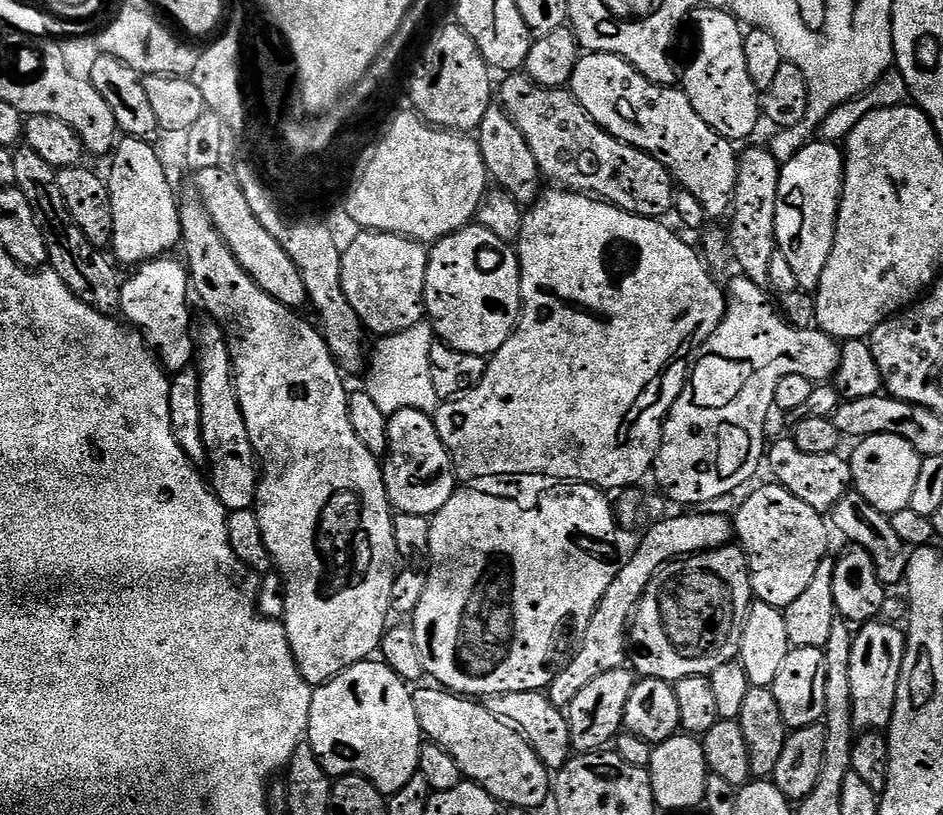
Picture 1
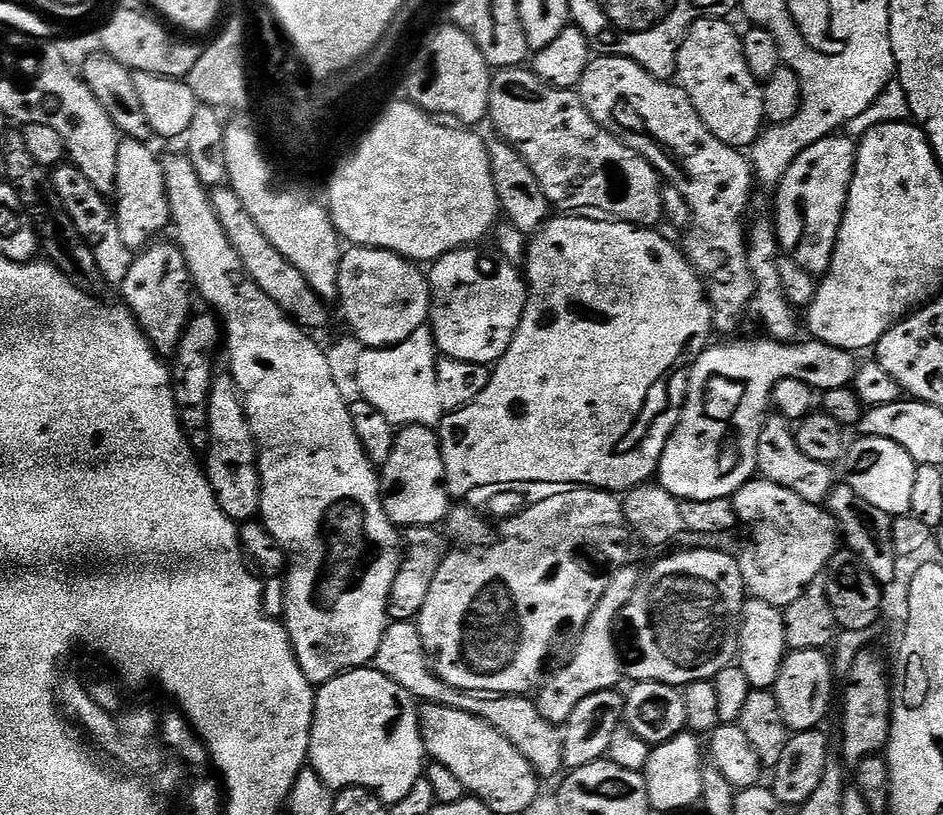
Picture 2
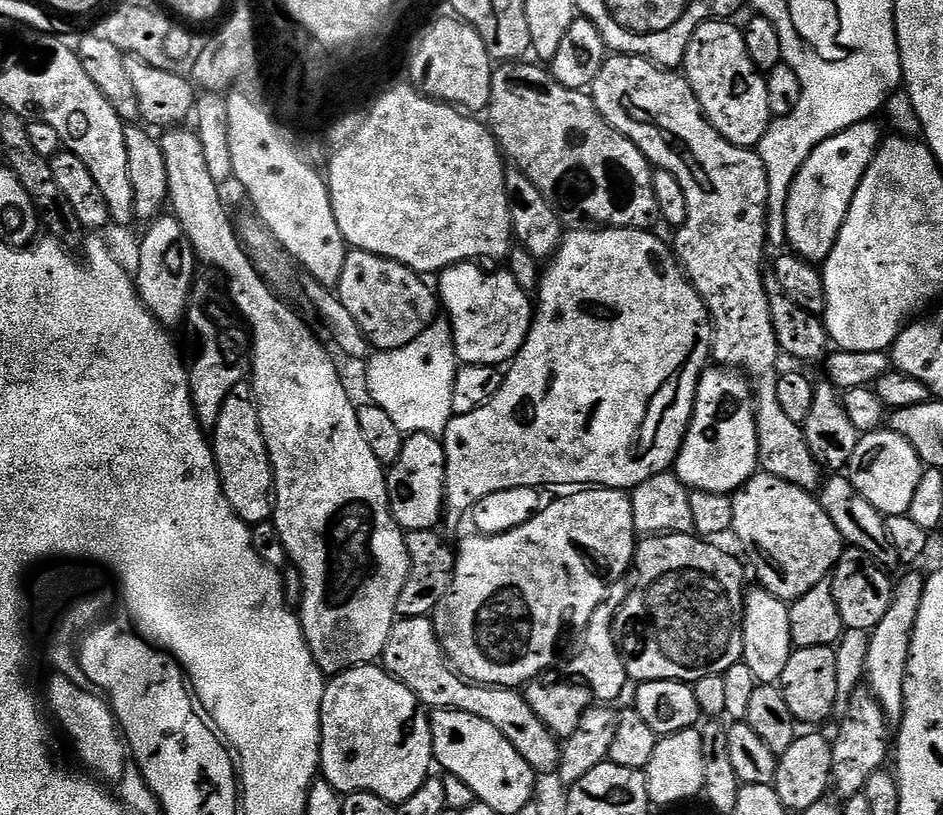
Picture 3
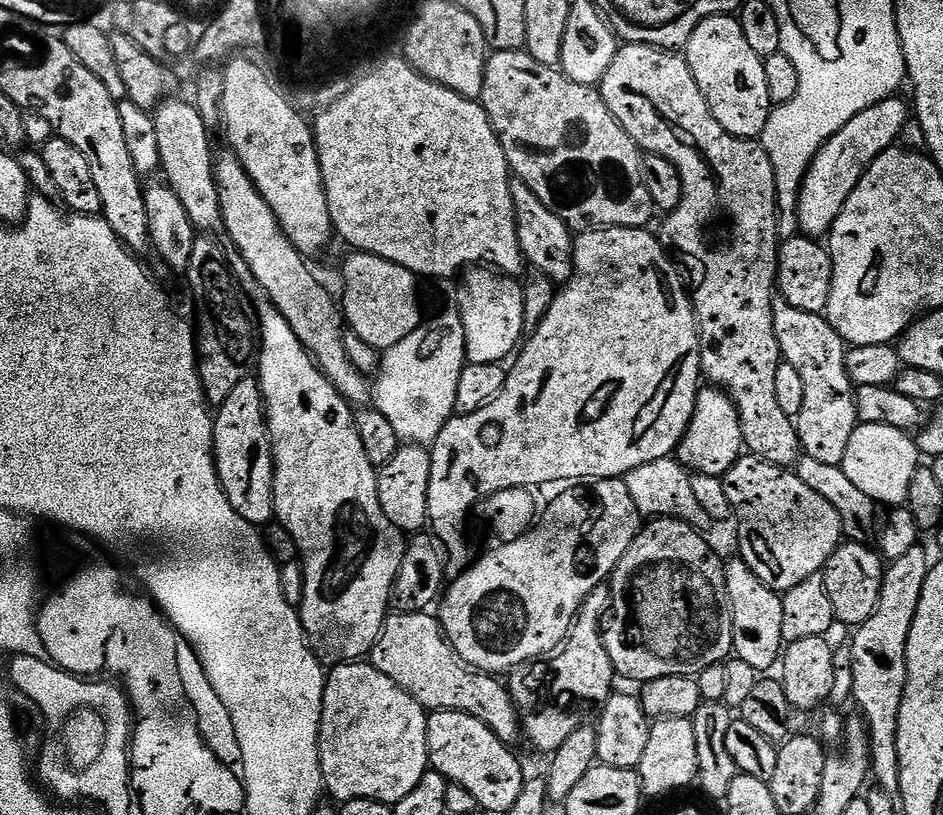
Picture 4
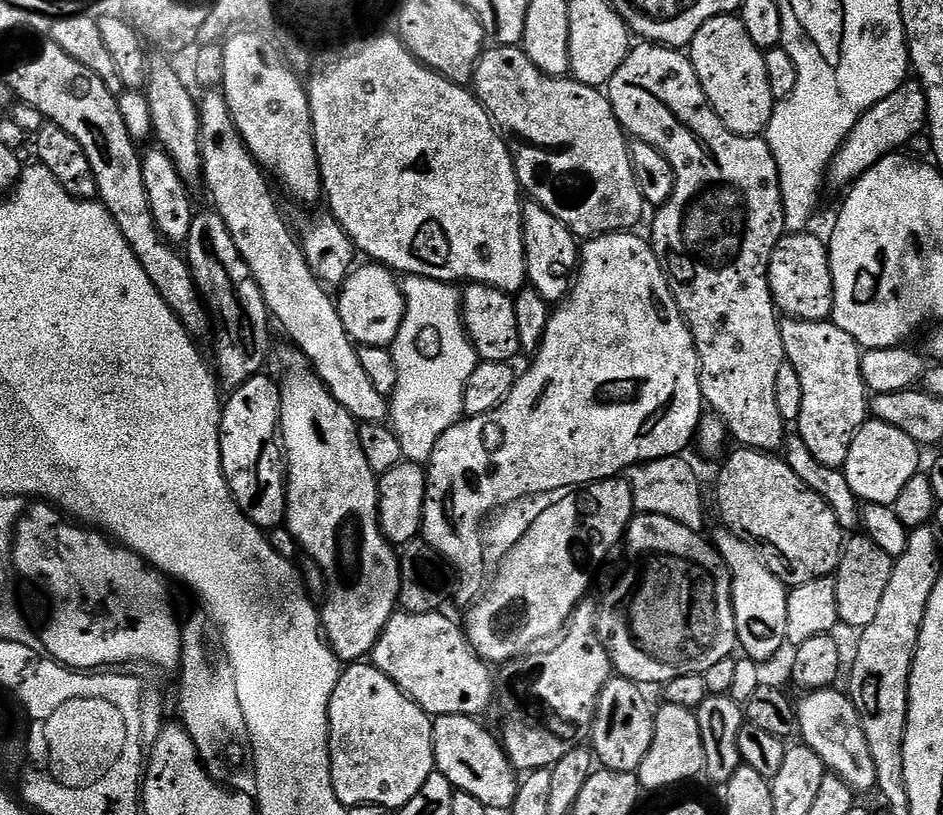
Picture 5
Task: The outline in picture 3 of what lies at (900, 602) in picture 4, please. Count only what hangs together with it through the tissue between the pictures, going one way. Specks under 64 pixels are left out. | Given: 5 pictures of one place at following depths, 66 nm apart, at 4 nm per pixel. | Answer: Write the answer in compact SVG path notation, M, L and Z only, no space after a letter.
M908 572L895 585L892 605L886 610L886 618L873 628L868 640L868 653L864 656L864 668L868 671L866 687L873 698L880 703L889 725L899 725L904 716L904 679L908 665L908 647L912 641L914 622L918 618L918 606L922 602L925 577Z

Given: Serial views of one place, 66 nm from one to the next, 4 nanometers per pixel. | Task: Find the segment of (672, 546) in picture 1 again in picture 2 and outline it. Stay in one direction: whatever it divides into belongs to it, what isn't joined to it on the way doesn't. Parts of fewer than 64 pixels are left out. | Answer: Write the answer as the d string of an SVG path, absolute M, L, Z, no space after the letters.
M625 566L619 568L612 576L610 586L606 586L606 594L602 594L602 598L598 602L598 606L594 610L594 614L590 614L590 622L578 633L580 640L576 644L576 657L561 670L556 676L556 685L553 686L552 692L556 696L565 696L568 702L577 704L582 702L582 698L590 698L590 694L598 694L599 692L610 692L617 687L616 683L619 682L620 676L625 675L626 668L622 663L622 652L616 649L616 636L612 631L617 631L618 621L620 620L620 612L630 602L630 598L634 594L637 584L642 579L641 573L636 573L632 566Z

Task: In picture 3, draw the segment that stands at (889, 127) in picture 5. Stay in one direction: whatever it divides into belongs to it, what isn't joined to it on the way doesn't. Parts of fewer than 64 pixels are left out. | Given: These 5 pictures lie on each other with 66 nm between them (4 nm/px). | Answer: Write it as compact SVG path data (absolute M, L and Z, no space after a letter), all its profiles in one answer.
M875 119L863 120L838 134L826 138L806 158L802 170L790 186L786 202L787 247L804 260L823 262L832 253L834 242L844 225L850 202L866 174L872 159L876 157L882 143L880 128Z

